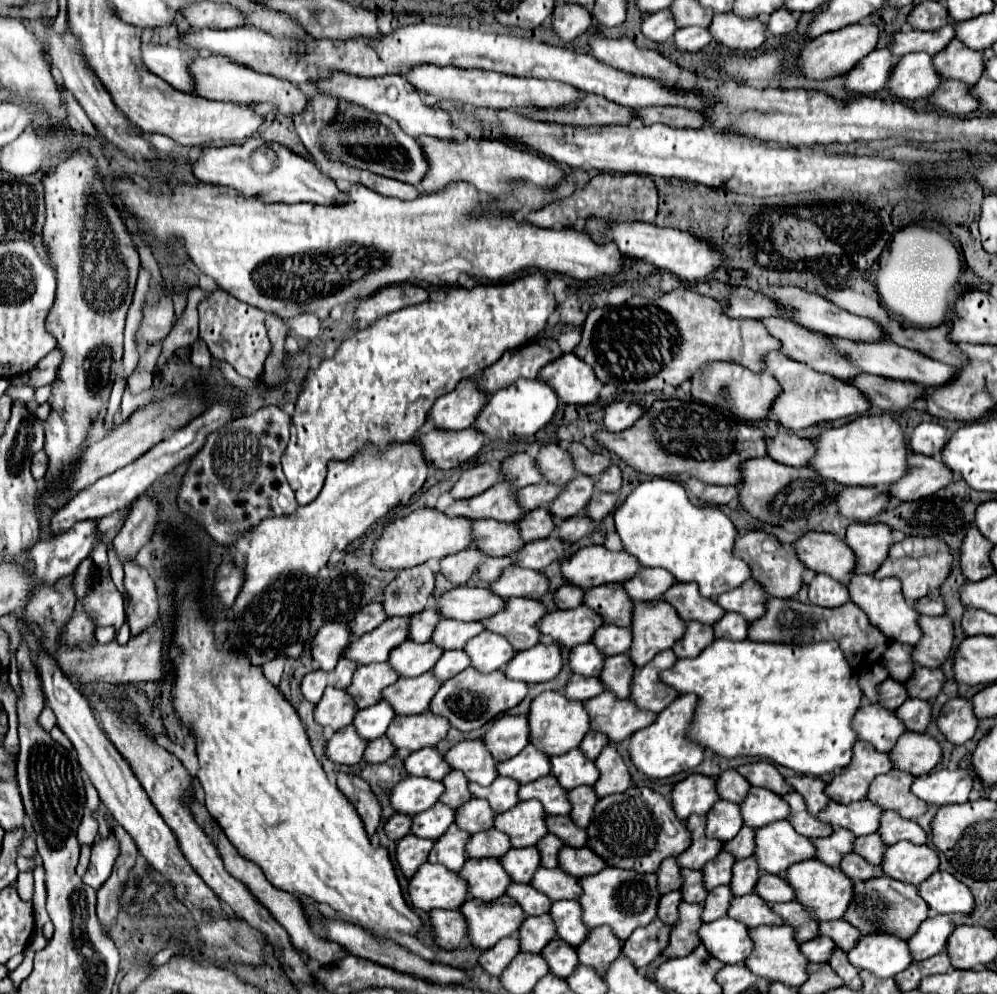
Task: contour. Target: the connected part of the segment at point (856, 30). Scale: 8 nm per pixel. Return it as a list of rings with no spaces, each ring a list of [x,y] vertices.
[[[864,22],[864,24],[850,24],[842,30],[836,32],[826,32],[822,36],[818,36],[816,40],[810,40],[800,54],[800,72],[806,78],[812,80],[824,80],[824,78],[832,78],[838,74],[846,74],[850,72],[858,60],[862,60],[864,56],[868,56],[872,50],[876,50],[880,38],[880,30],[876,24],[872,22]]]

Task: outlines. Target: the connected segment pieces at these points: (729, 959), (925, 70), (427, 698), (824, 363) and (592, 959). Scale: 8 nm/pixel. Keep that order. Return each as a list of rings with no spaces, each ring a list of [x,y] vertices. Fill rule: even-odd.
[[[730,916],[704,924],[700,938],[708,952],[724,964],[742,964],[754,950],[748,926]]]
[[[926,52],[906,54],[896,66],[896,74],[886,84],[886,88],[900,100],[918,100],[932,96],[944,82],[936,70],[932,56]]]
[[[426,672],[416,678],[398,678],[396,684],[384,690],[384,698],[396,708],[396,714],[420,714],[430,708],[440,686],[442,680],[436,680],[432,672]]]
[[[772,316],[772,318],[762,318],[760,322],[776,340],[780,340],[782,344],[780,350],[788,358],[796,362],[804,362],[814,370],[832,374],[840,380],[848,380],[860,374],[860,370],[852,368],[852,364],[848,364],[844,356],[840,356],[840,352],[832,348],[832,344],[828,344],[826,336],[800,328],[798,324],[792,324],[786,318]]]
[[[600,926],[600,928],[592,928],[584,944],[576,950],[582,964],[594,966],[598,974],[604,976],[610,964],[622,954],[622,944],[624,942],[608,926]]]

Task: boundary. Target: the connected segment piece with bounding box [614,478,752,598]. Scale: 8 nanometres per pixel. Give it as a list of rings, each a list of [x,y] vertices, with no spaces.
[[[652,478],[634,488],[634,492],[618,506],[614,512],[616,532],[622,538],[624,550],[638,558],[642,566],[648,568],[664,568],[678,582],[698,582],[700,594],[706,598],[716,598],[728,590],[742,586],[748,578],[752,578],[752,568],[732,554],[734,540],[738,530],[732,520],[718,506],[696,506],[690,502],[682,484],[670,478]]]

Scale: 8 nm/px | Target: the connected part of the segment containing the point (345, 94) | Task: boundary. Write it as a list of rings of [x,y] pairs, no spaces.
[[[334,74],[328,80],[320,80],[314,84],[320,92],[324,94],[334,94],[340,96],[344,100],[352,100],[354,104],[366,106],[378,114],[388,114],[390,118],[394,118],[400,128],[412,136],[412,138],[420,138],[420,136],[434,136],[434,138],[444,138],[444,140],[456,140],[456,134],[452,130],[450,118],[444,110],[440,108],[430,108],[420,100],[420,94],[416,92],[416,88],[404,78],[404,76],[382,76],[382,78],[358,78],[358,76],[346,76],[346,74]]]

